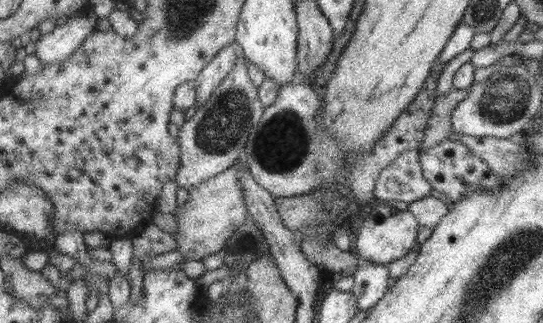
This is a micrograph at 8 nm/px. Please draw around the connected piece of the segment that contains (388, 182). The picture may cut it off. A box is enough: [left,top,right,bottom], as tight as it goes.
[373,150,431,204]

